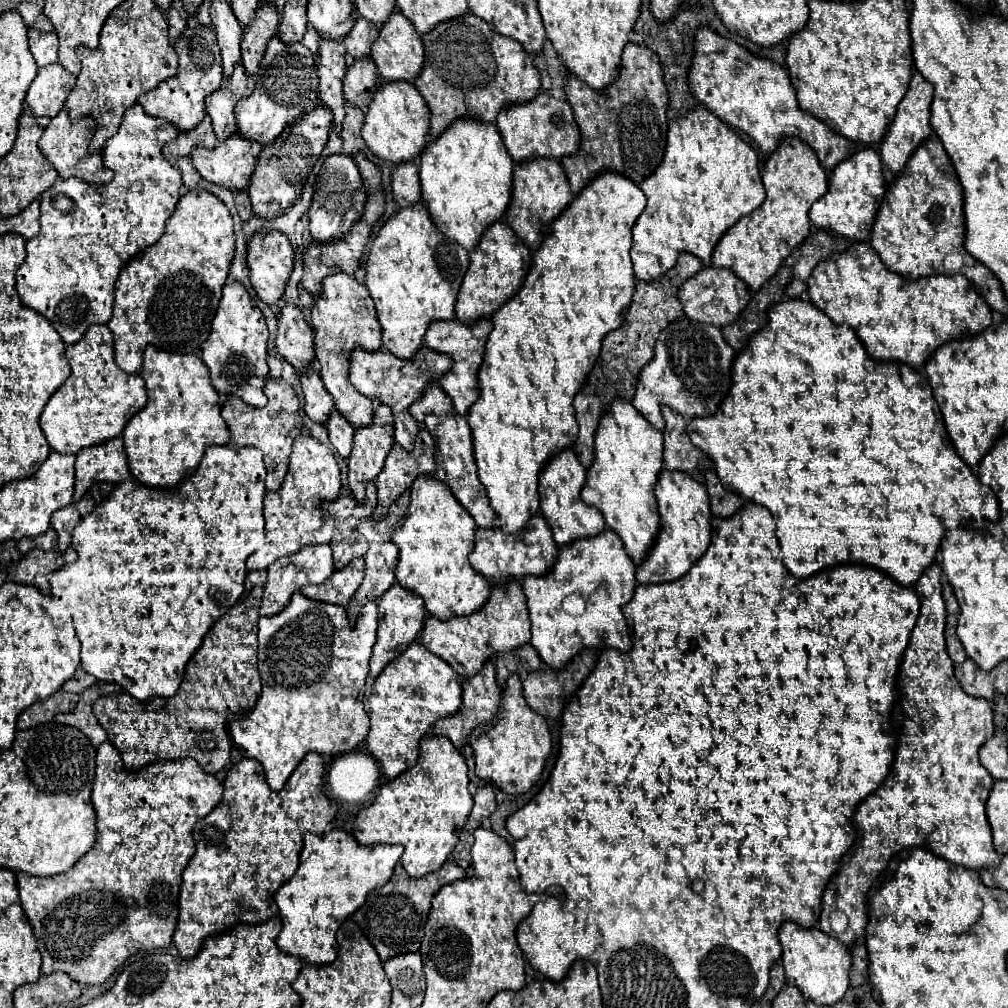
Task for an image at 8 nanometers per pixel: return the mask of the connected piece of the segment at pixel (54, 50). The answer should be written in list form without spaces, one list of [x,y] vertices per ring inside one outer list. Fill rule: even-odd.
[[[30,28],[28,46],[30,46],[30,52],[32,52],[38,68],[44,68],[58,60],[58,36],[54,36],[52,32],[44,34],[44,32]]]

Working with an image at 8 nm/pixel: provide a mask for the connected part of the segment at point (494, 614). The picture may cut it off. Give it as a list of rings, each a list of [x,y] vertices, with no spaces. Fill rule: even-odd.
[[[512,580],[508,588],[492,588],[492,594],[482,610],[452,618],[448,622],[440,622],[438,618],[426,618],[424,630],[420,634],[420,644],[432,654],[440,656],[448,662],[462,680],[476,676],[482,666],[500,652],[512,652],[522,644],[530,642],[530,616],[526,608],[526,596],[522,592],[520,582]]]

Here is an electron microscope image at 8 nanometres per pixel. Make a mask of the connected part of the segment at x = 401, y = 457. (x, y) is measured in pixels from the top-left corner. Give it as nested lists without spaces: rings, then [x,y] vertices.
[[[426,428],[420,430],[416,436],[416,448],[412,452],[406,452],[402,446],[394,444],[390,456],[386,458],[384,470],[378,474],[376,488],[378,488],[378,506],[374,510],[374,518],[380,520],[386,516],[390,504],[412,486],[412,482],[418,476],[428,476],[436,470],[434,464],[434,450],[436,442],[426,432]]]

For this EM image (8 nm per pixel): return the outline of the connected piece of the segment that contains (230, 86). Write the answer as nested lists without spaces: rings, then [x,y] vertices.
[[[242,64],[234,68],[230,80],[224,80],[220,92],[214,92],[206,98],[206,112],[212,118],[212,128],[218,140],[226,140],[236,132],[234,108],[240,100],[248,98],[254,92],[254,78],[246,76]]]

